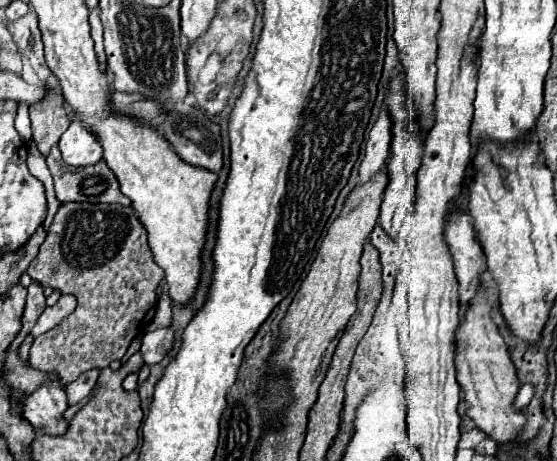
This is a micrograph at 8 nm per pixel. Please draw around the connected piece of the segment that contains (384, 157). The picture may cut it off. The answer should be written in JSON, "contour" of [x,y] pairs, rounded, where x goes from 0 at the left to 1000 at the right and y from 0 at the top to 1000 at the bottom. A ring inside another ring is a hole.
{"contour":[[[686,232],[686,245],[682,245],[675,271],[668,275],[664,302],[657,310],[657,341],[646,358],[643,401],[654,401],[654,393],[661,393],[675,375],[682,375],[682,367],[689,367],[689,358],[697,349],[697,332],[700,332],[700,302],[704,302],[700,254],[697,254],[693,236]]]}

